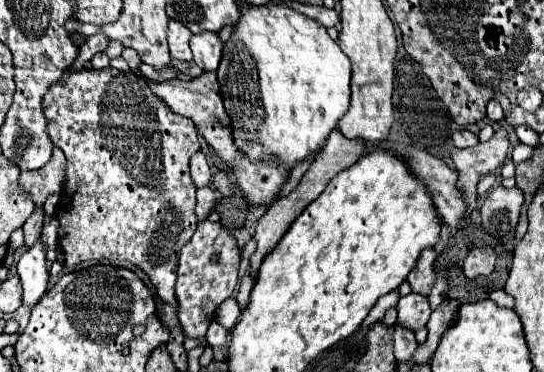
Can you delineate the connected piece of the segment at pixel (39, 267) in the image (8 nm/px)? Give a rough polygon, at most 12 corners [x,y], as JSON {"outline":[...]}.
{"outline":[[42,235],[18,261],[24,305],[46,293],[46,245]]}

